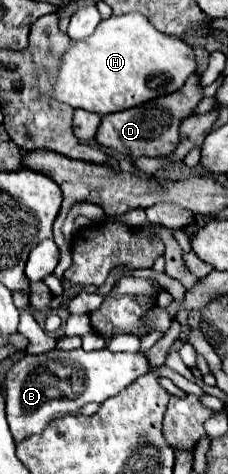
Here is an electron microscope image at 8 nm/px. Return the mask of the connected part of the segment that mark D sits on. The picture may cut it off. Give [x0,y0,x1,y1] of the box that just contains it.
[95,75,203,157]

